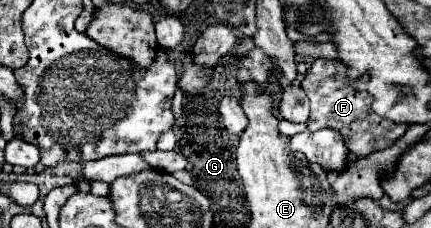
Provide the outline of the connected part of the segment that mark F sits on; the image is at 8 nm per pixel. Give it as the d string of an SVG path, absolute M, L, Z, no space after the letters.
M315 59L311 71L301 81L303 91L311 101L311 117L307 125L309 131L317 131L321 127L333 127L341 131L347 141L347 149L357 157L367 157L373 151L391 147L393 141L407 131L407 125L393 125L393 121L375 115L371 111L373 97L369 93L359 93L353 85L355 81L349 81L347 77L347 65L335 59Z

